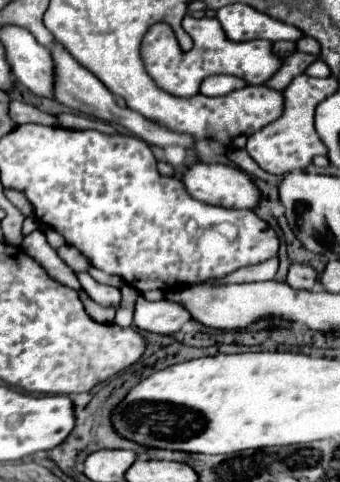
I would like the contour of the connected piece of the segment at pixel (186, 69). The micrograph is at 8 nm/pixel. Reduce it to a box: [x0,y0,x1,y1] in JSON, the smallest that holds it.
[142,16,280,98]

